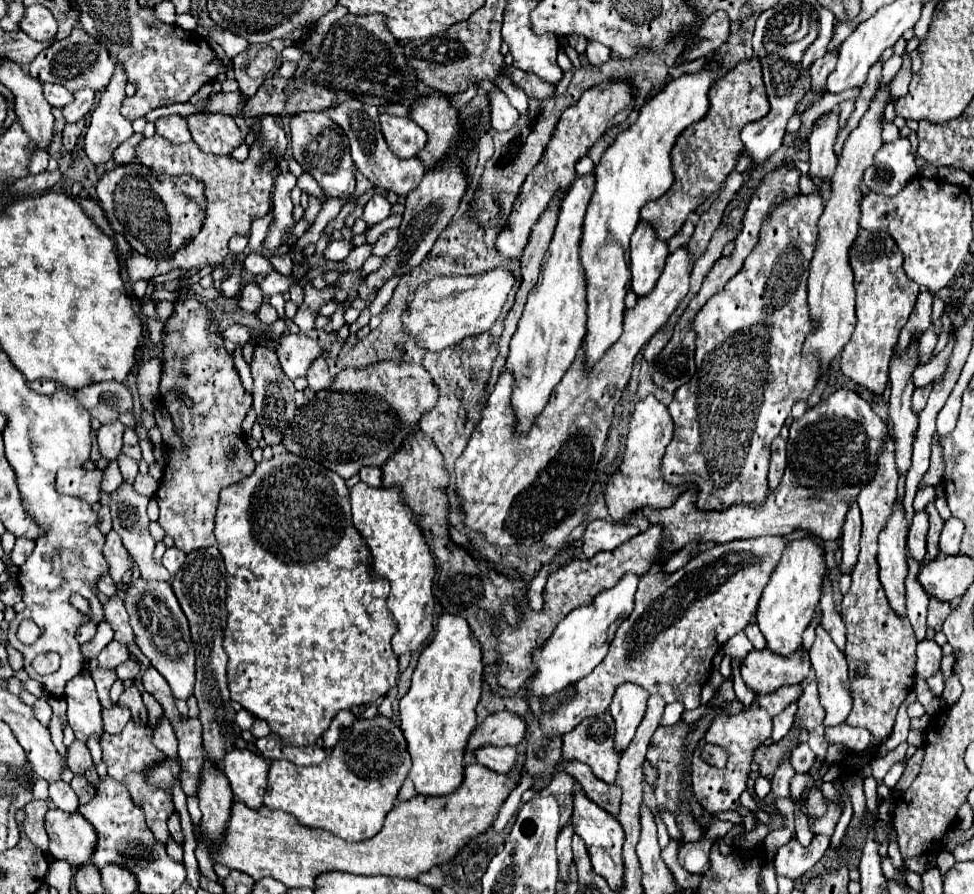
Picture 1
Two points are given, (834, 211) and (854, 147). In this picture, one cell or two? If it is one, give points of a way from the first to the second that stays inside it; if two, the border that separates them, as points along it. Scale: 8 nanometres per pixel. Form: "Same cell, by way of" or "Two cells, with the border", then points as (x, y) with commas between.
Same cell, by way of (849, 179)

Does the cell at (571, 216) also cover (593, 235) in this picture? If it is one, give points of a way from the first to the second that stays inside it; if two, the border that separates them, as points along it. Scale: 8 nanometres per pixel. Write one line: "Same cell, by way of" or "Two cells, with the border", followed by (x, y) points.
Two cells, with the border (587, 315), (587, 281), (585, 269), (581, 262), (580, 247), (586, 211), (595, 191), (596, 178), (593, 172)

